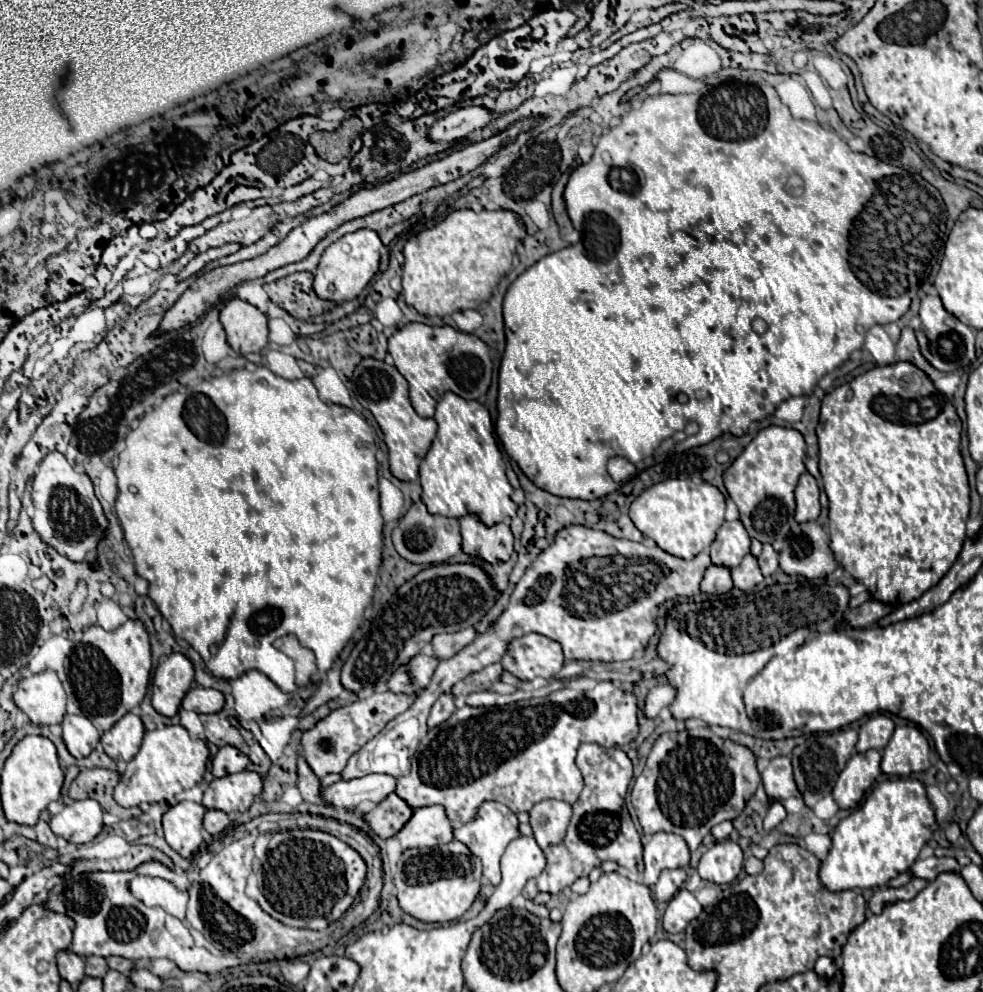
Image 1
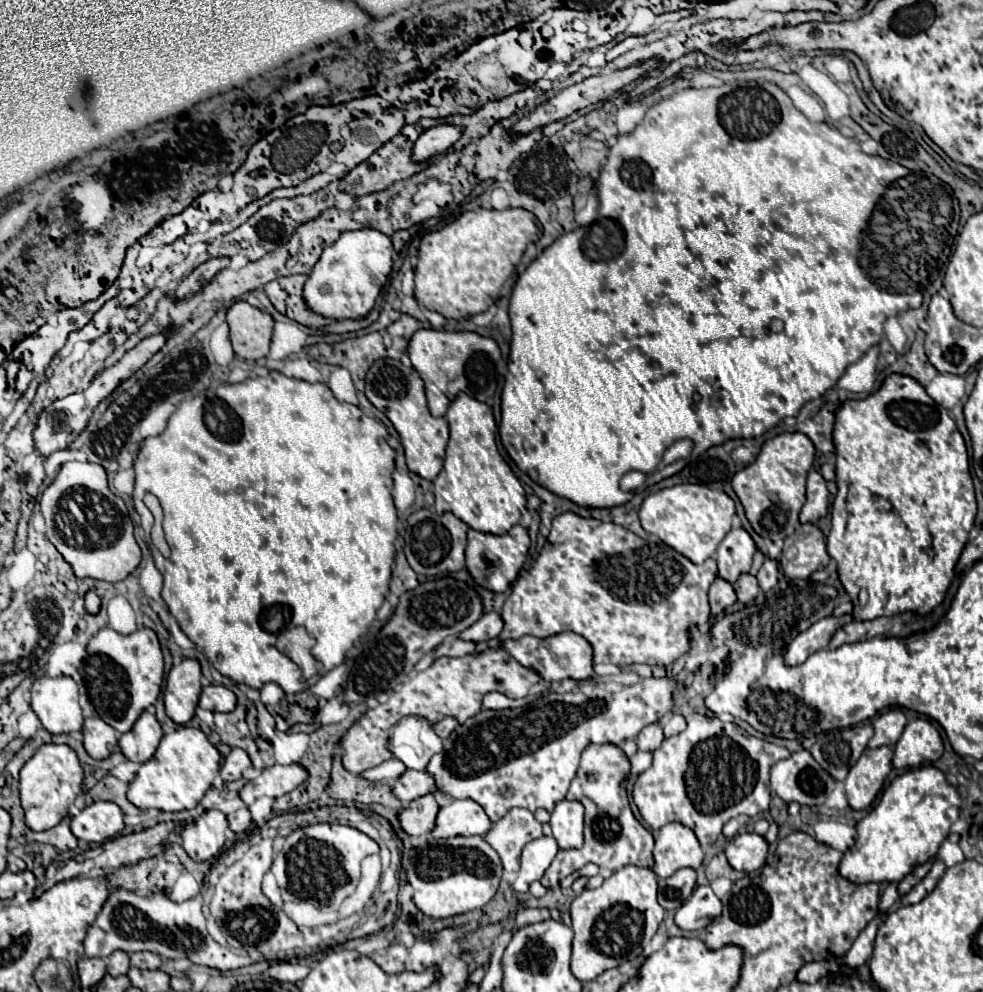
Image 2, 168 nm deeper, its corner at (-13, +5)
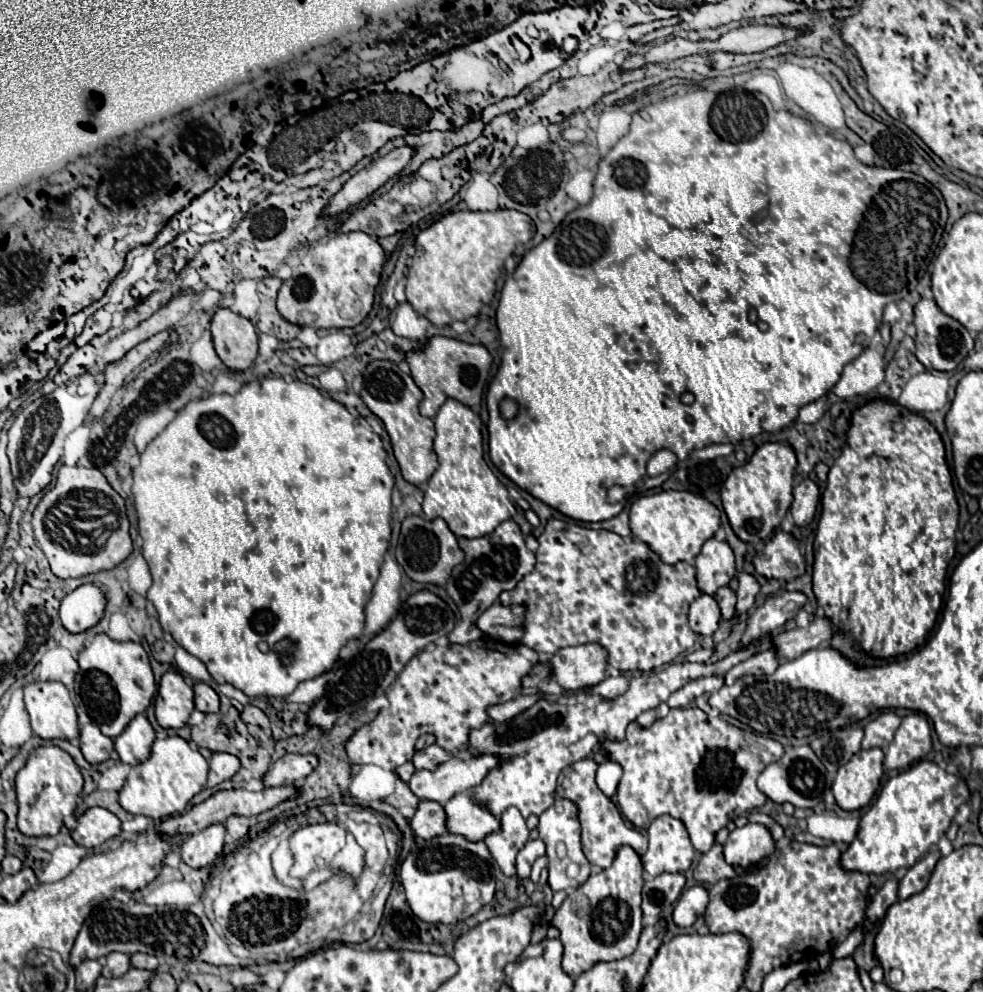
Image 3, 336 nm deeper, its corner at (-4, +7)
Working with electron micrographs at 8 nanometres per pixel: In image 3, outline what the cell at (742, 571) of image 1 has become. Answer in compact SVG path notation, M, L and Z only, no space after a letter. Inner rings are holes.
M728 586L720 588L720 592L716 592L714 598L718 602L722 620L730 620L734 616L734 606L736 606L736 594L734 594L734 590L730 590Z

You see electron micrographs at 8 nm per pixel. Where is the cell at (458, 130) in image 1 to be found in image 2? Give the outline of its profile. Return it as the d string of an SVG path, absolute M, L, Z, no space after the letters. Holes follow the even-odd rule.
M437 124L421 134L417 146L413 148L413 154L417 154L417 158L421 160L427 160L441 152L447 152L461 138L461 132L463 130L455 124Z

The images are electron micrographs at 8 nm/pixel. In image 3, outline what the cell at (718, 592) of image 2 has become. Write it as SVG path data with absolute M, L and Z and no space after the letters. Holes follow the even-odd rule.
M700 596L690 606L690 628L696 634L712 636L720 622L720 610L712 596Z

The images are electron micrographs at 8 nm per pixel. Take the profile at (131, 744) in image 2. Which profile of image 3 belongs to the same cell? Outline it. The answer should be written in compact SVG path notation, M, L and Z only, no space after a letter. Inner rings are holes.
M138 714L126 730L114 740L116 752L124 764L140 764L148 760L150 748L154 742L154 728L146 720L144 714Z

